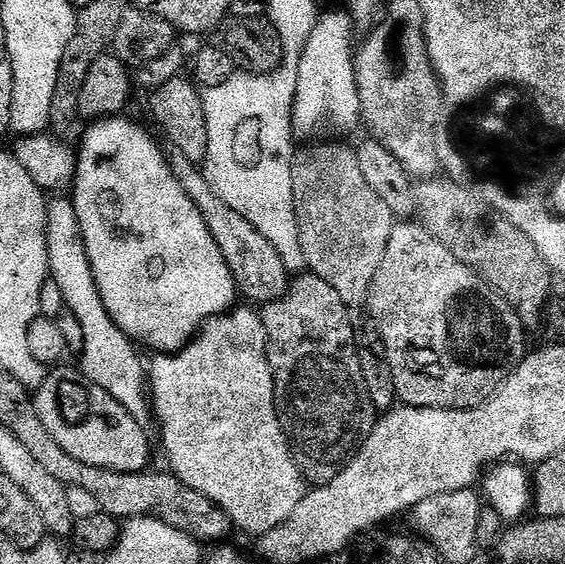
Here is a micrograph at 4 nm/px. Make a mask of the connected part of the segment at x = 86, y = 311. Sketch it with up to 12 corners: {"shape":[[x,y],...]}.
{"shape":[[69,197],[48,204],[49,273],[83,329],[79,370],[151,419],[138,344],[107,313],[85,242],[57,239]]}

